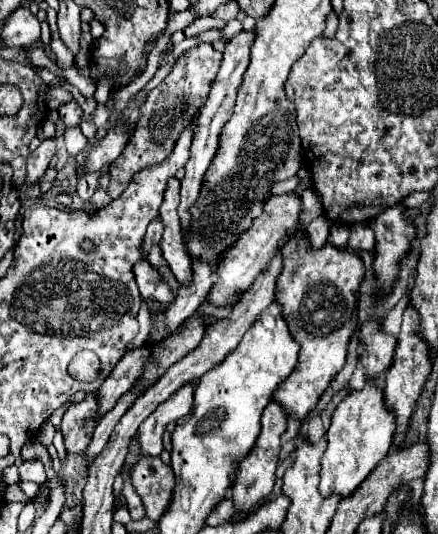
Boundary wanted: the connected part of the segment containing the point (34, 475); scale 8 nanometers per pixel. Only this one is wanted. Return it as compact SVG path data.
M34 459L24 461L18 467L18 475L20 475L20 481L34 481L38 485L44 485L47 481L44 465L40 461L34 461Z

